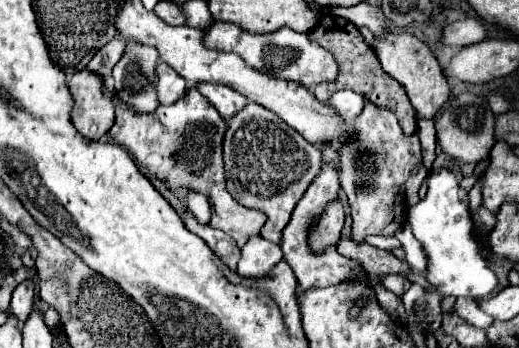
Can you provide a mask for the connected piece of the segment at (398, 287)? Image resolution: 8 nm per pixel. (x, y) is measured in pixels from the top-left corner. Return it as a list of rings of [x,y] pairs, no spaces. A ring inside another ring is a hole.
[[[389,274],[389,276],[383,276],[383,286],[387,288],[387,290],[391,290],[393,294],[397,294],[397,296],[403,296],[407,290],[409,290],[409,286],[411,286],[411,282],[405,278],[405,276],[399,276],[399,274]]]

